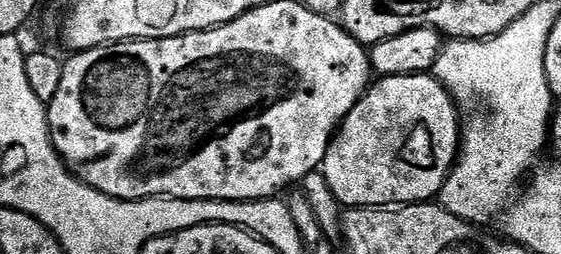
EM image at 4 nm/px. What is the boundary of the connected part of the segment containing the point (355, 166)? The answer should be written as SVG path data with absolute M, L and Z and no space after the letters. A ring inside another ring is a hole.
M432 74L386 75L378 78L355 109L347 113L329 142L323 164L327 185L331 185L331 193L346 208L424 203L442 194L445 179L457 158L460 137L459 108Z

